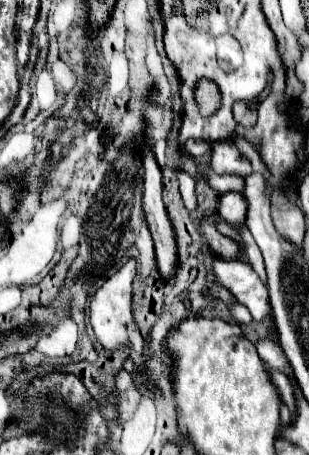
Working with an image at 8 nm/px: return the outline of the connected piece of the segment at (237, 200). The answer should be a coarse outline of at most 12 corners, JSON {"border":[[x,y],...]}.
{"border":[[222,193],[218,215],[230,225],[246,219],[240,193]]}

